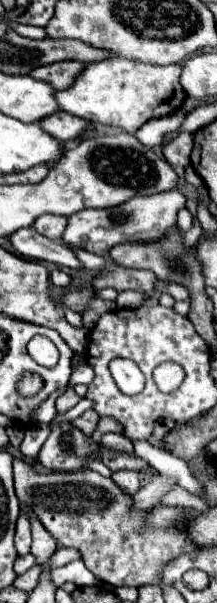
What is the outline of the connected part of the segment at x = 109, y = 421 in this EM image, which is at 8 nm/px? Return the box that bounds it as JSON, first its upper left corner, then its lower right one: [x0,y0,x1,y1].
[92,418,122,442]

